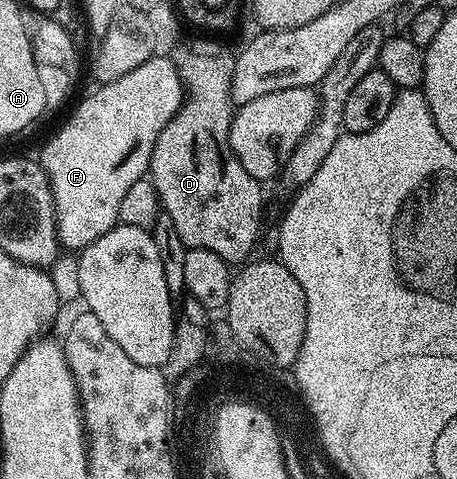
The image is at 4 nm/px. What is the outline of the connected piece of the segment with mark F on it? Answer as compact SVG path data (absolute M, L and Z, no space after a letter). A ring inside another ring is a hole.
M161 55L149 57L147 61L140 63L140 67L136 67L136 71L128 71L128 75L120 75L120 79L99 84L97 88L98 90L95 93L88 94L71 111L70 118L47 139L46 146L42 149L42 157L40 156L41 167L46 172L47 179L50 180L50 190L54 200L54 214L56 215L56 227L58 228L58 244L63 250L84 250L92 243L96 243L96 239L100 239L100 235L104 235L109 229L113 229L115 225L119 224L120 202L124 200L124 194L132 188L132 183L143 180L147 176L150 160L152 159L152 151L156 147L156 139L160 135L160 131L164 131L164 127L173 119L176 111L184 104L184 98L182 98L184 86L175 62L170 57L168 59L161 57Z

